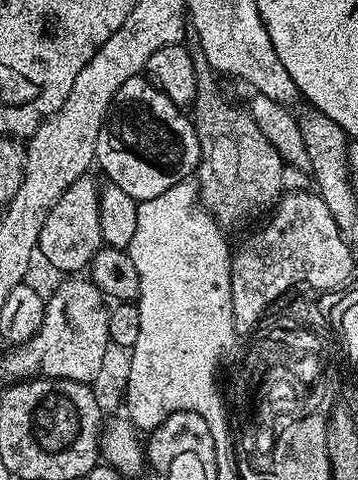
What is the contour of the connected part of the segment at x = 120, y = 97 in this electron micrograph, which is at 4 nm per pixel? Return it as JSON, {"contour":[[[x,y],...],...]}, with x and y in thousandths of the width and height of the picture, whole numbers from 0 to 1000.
{"contour":[[[408,160],[349,167],[299,227],[265,302],[265,338],[299,360],[296,377],[355,402],[383,423],[427,417],[450,400],[472,400],[483,383],[525,377],[556,350],[556,294],[545,256],[461,192],[450,192]]]}

